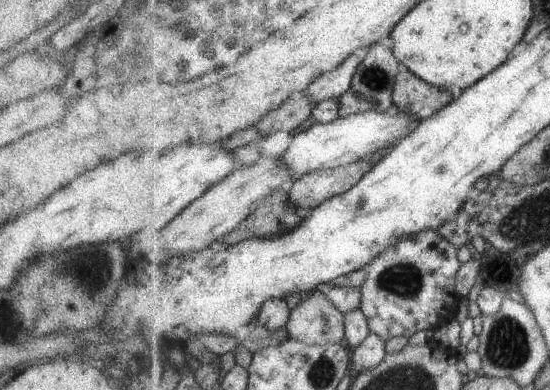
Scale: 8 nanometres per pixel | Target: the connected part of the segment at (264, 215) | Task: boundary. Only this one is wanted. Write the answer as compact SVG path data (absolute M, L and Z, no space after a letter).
M279 188L268 195L245 222L228 233L225 241L232 246L246 239L280 236L299 227L305 215L307 212L292 203L289 193Z

